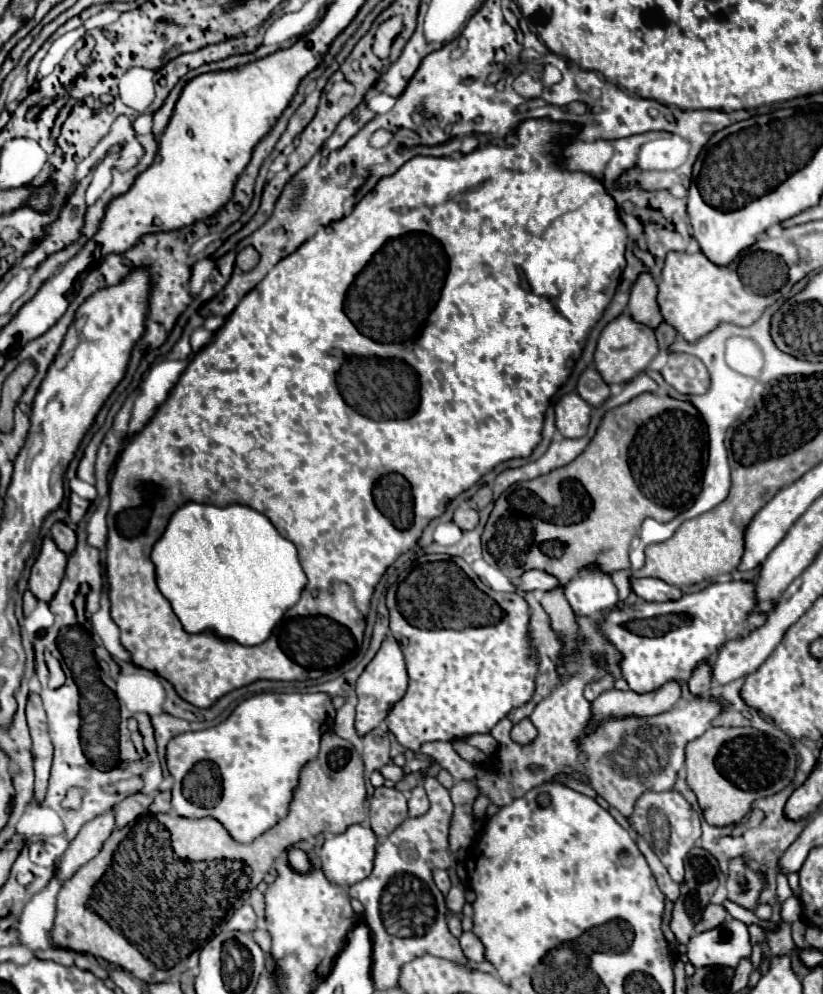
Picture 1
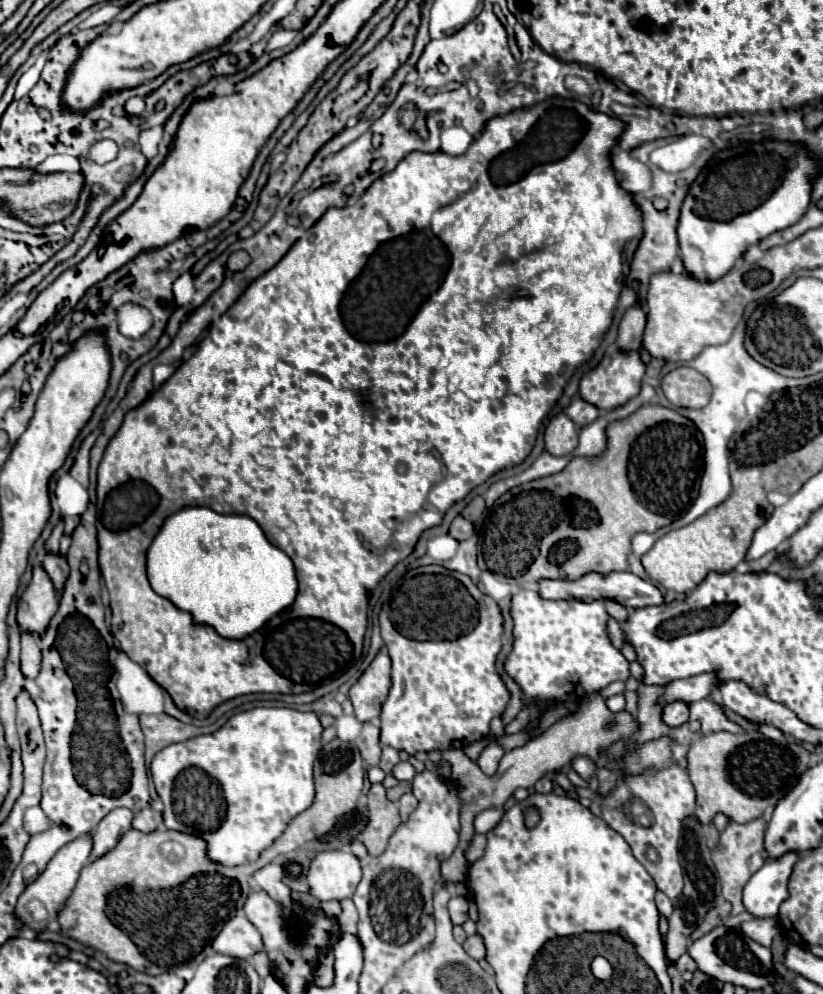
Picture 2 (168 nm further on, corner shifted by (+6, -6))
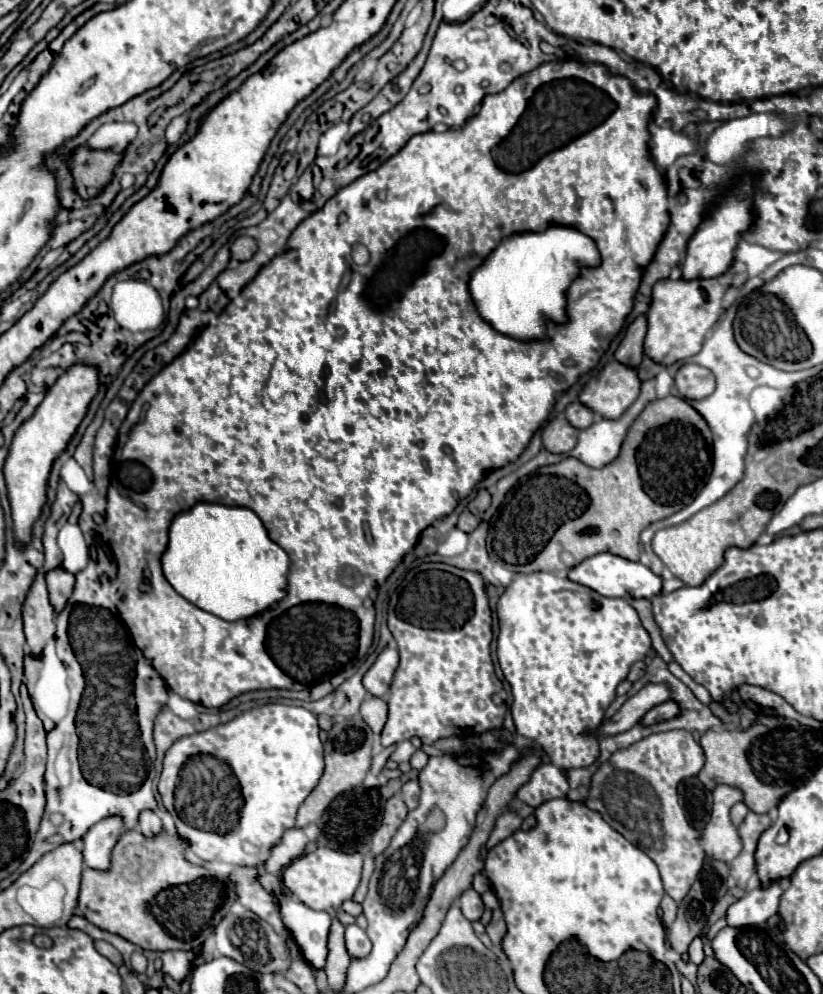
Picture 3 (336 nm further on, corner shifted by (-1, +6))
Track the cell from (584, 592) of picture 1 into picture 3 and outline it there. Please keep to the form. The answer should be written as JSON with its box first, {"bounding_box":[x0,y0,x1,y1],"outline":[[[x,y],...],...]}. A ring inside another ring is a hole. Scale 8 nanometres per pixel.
{"bounding_box":[496,571,650,809],"outline":[[[548,571],[530,575],[518,573],[498,599],[496,615],[500,627],[496,655],[512,689],[512,719],[516,733],[532,739],[550,757],[550,763],[536,767],[528,783],[524,783],[516,793],[520,801],[536,809],[548,799],[568,795],[568,783],[562,773],[564,769],[586,767],[596,761],[598,741],[584,733],[594,731],[600,725],[604,711],[616,699],[616,687],[628,677],[632,663],[646,657],[650,651],[650,635],[642,627],[636,609],[626,599],[602,597],[600,593],[574,583],[568,577],[558,577]]]}

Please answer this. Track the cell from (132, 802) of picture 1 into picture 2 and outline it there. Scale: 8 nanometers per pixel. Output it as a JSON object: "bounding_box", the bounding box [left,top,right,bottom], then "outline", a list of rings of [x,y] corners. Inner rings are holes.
{"bounding_box":[91,807,133,861],"outline":[[[125,807],[113,809],[109,815],[105,815],[105,819],[101,819],[97,829],[93,831],[91,861],[113,849],[119,843],[121,835],[131,829],[131,821],[133,821],[133,811]]]}

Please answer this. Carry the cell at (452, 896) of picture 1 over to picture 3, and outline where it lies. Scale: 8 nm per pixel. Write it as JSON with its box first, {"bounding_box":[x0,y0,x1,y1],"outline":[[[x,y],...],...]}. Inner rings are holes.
{"bounding_box":[460,889,484,921],"outline":[[[468,889],[460,897],[460,909],[468,921],[478,921],[484,913],[484,903],[474,889]]]}

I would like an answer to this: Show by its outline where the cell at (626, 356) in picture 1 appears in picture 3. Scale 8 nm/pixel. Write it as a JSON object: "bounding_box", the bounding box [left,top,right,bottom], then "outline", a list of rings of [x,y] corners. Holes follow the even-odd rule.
{"bounding_box":[578,361,640,419],"outline":[[[610,361],[586,383],[578,399],[602,419],[618,419],[640,395],[640,385],[636,369]]]}

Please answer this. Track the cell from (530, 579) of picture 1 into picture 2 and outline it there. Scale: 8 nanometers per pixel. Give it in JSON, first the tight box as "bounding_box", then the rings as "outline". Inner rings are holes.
{"bounding_box":[539,571,665,609],"outline":[[[623,571],[623,573],[609,573],[609,575],[599,575],[599,573],[587,573],[585,577],[577,579],[577,581],[561,581],[561,579],[541,579],[539,583],[539,595],[543,599],[577,599],[577,601],[595,601],[595,599],[603,599],[609,597],[621,605],[625,605],[627,609],[639,609],[639,607],[647,607],[647,605],[661,605],[665,595],[661,593],[659,587],[655,587],[653,583]]]}

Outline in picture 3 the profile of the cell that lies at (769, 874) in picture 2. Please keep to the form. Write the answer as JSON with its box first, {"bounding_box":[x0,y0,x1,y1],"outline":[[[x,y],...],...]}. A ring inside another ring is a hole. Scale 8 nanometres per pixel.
{"bounding_box":[726,881,784,927],"outline":[[[776,881],[768,889],[754,889],[746,893],[742,899],[732,903],[732,907],[728,907],[726,911],[728,927],[760,925],[768,917],[776,915],[782,891],[784,891],[784,885]]]}

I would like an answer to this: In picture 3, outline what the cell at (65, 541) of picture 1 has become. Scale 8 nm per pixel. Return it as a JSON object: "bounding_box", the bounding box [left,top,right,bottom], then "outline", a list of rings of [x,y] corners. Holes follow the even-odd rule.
{"bounding_box":[46,567,74,613],"outline":[[[62,567],[48,571],[46,573],[46,585],[48,585],[48,595],[50,595],[50,603],[54,607],[56,613],[60,613],[66,607],[66,601],[72,595],[72,587],[74,587],[74,577],[64,571]]]}

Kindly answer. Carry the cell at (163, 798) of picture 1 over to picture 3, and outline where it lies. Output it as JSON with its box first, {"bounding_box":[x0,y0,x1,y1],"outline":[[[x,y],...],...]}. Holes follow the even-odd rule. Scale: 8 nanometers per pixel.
{"bounding_box":[138,811,162,837],"outline":[[[142,811],[138,821],[138,831],[146,837],[156,837],[162,831],[162,823],[154,811]]]}

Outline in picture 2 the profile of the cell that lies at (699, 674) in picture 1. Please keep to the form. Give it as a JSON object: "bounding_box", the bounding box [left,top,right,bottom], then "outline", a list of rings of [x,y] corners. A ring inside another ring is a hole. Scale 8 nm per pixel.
{"bounding_box":[663,703,689,727],"outline":[[[669,703],[665,705],[663,709],[663,721],[669,725],[669,727],[677,727],[681,723],[685,723],[689,719],[689,703]]]}

